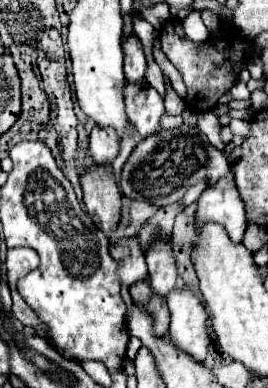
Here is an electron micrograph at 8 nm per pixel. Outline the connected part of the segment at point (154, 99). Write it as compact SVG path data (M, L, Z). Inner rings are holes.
M125 82L123 98L127 118L137 128L139 136L151 136L159 128L159 118L165 112L161 94L155 88L145 86L143 82Z

